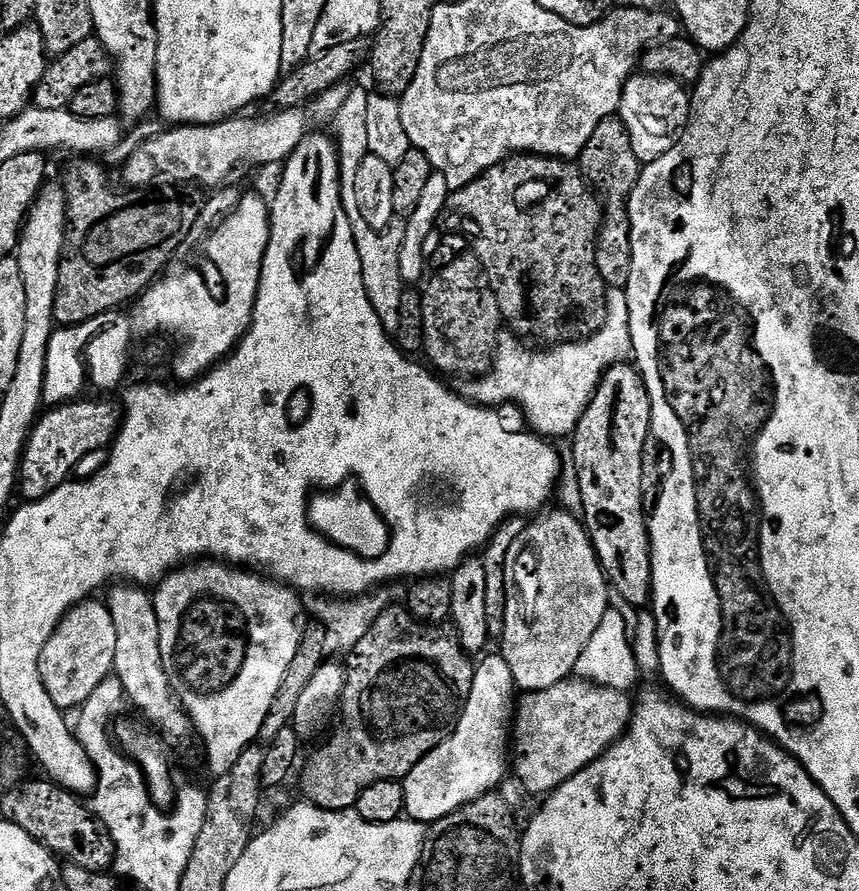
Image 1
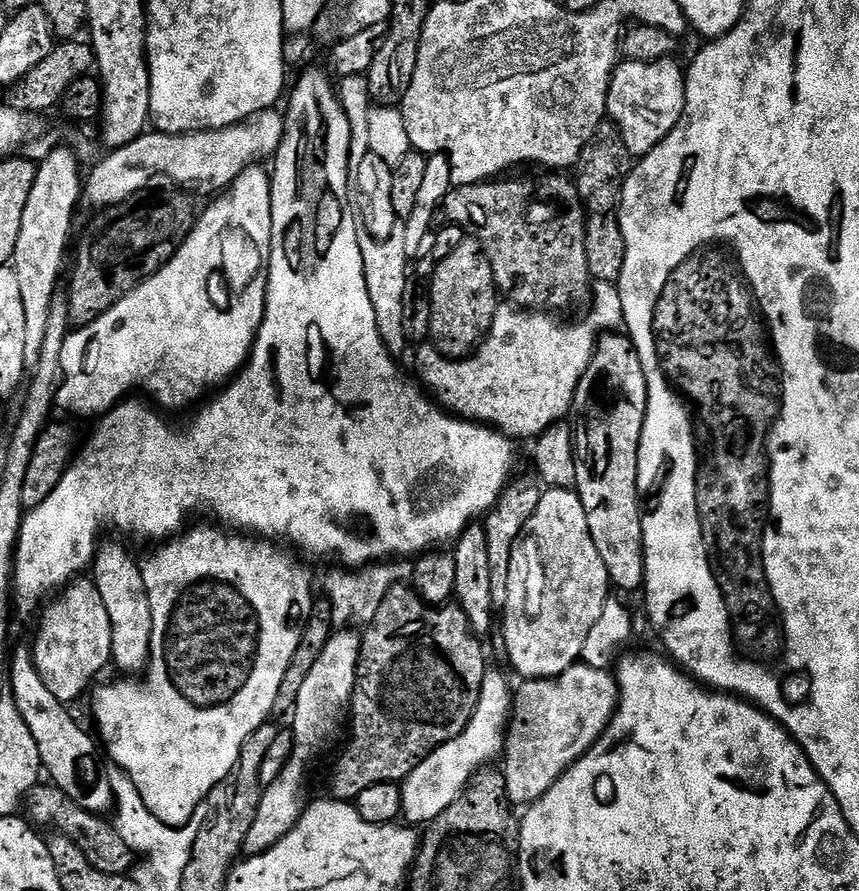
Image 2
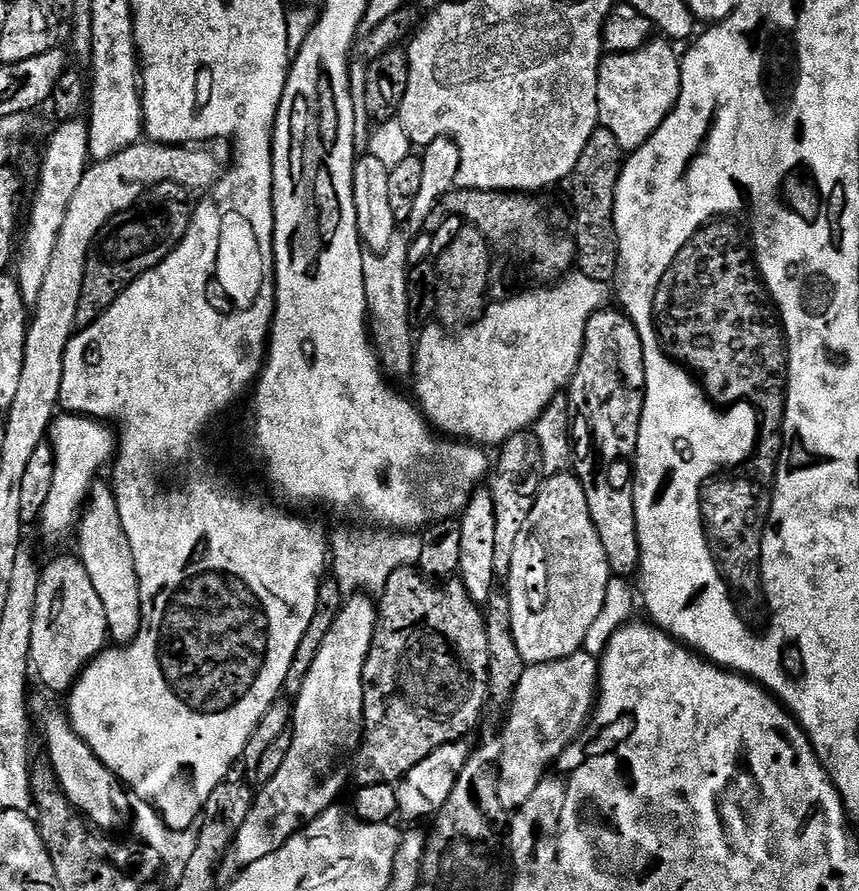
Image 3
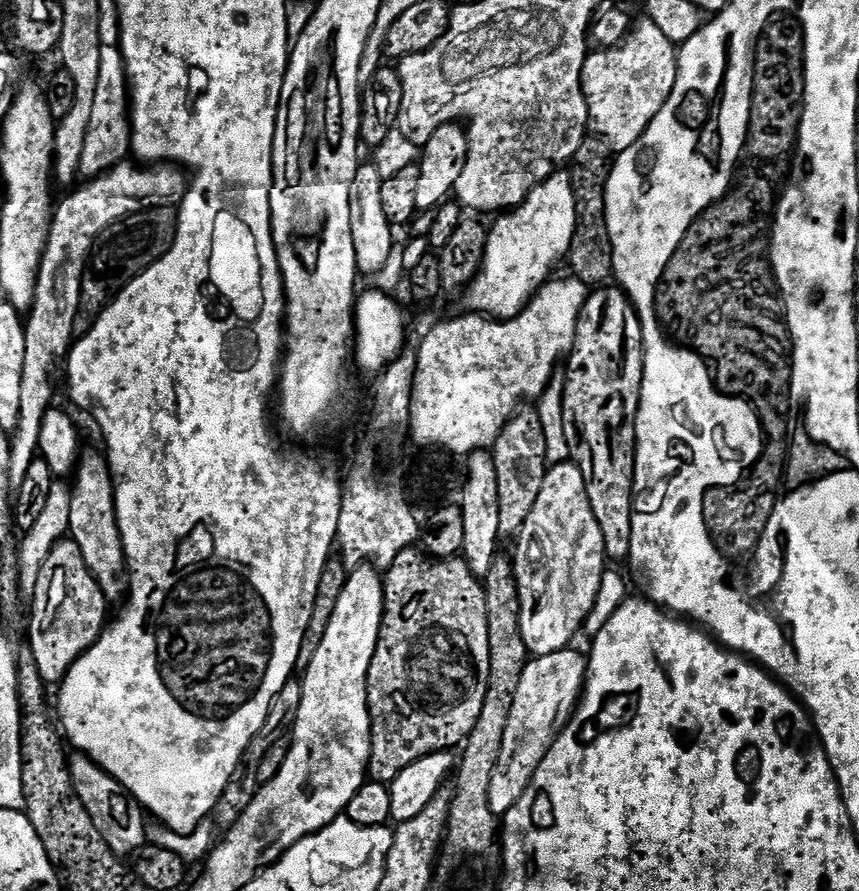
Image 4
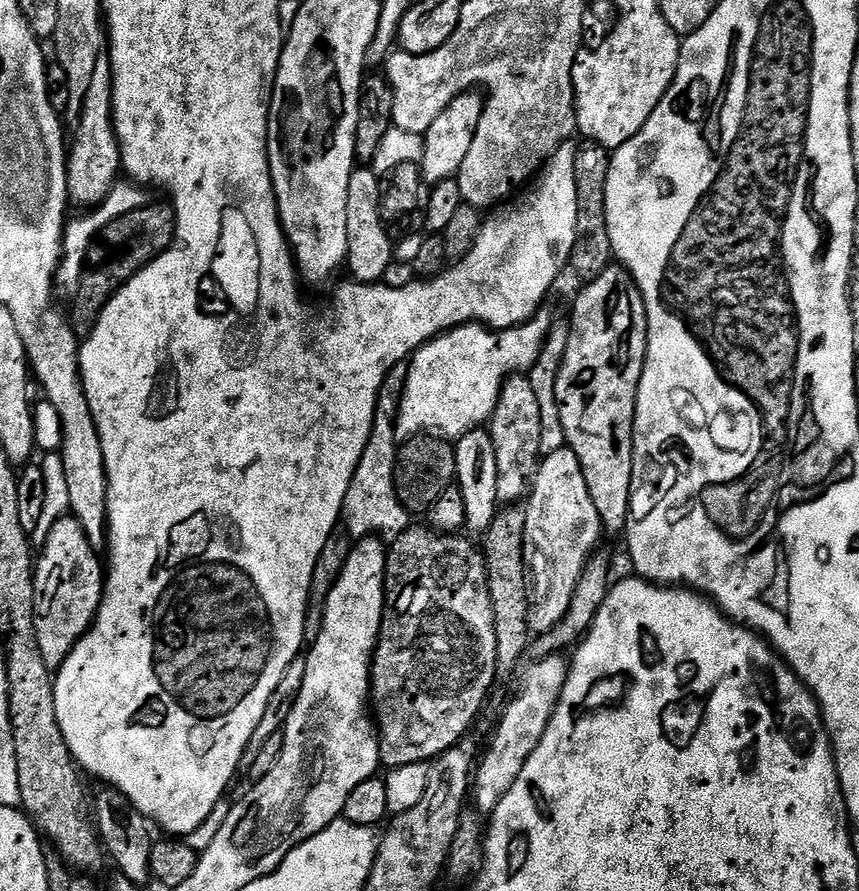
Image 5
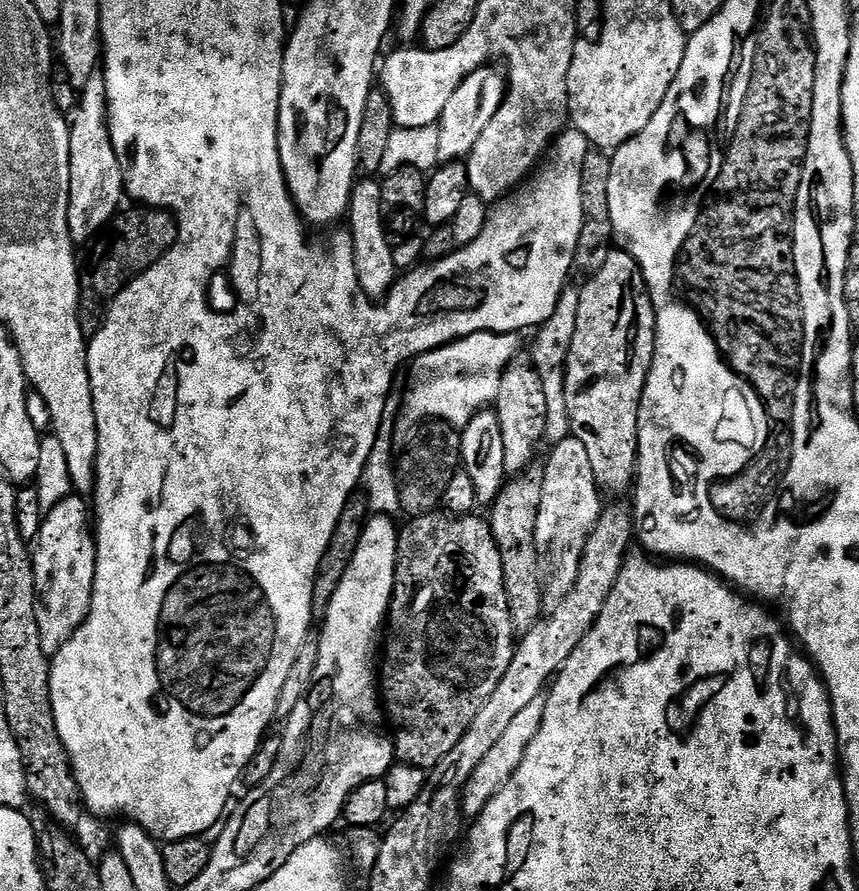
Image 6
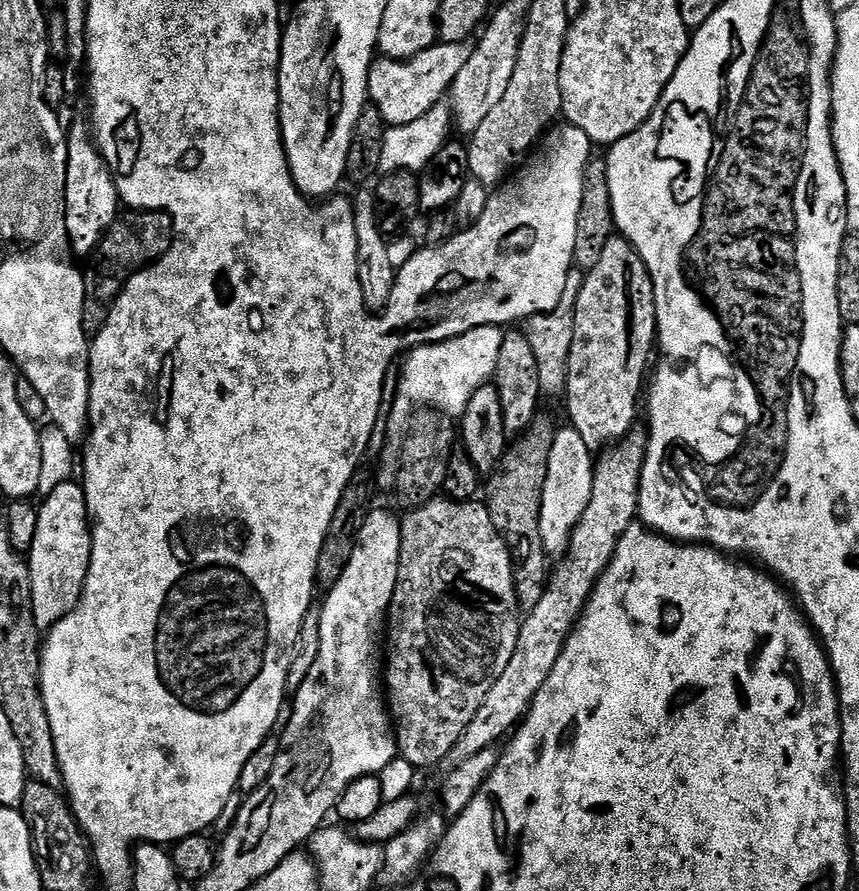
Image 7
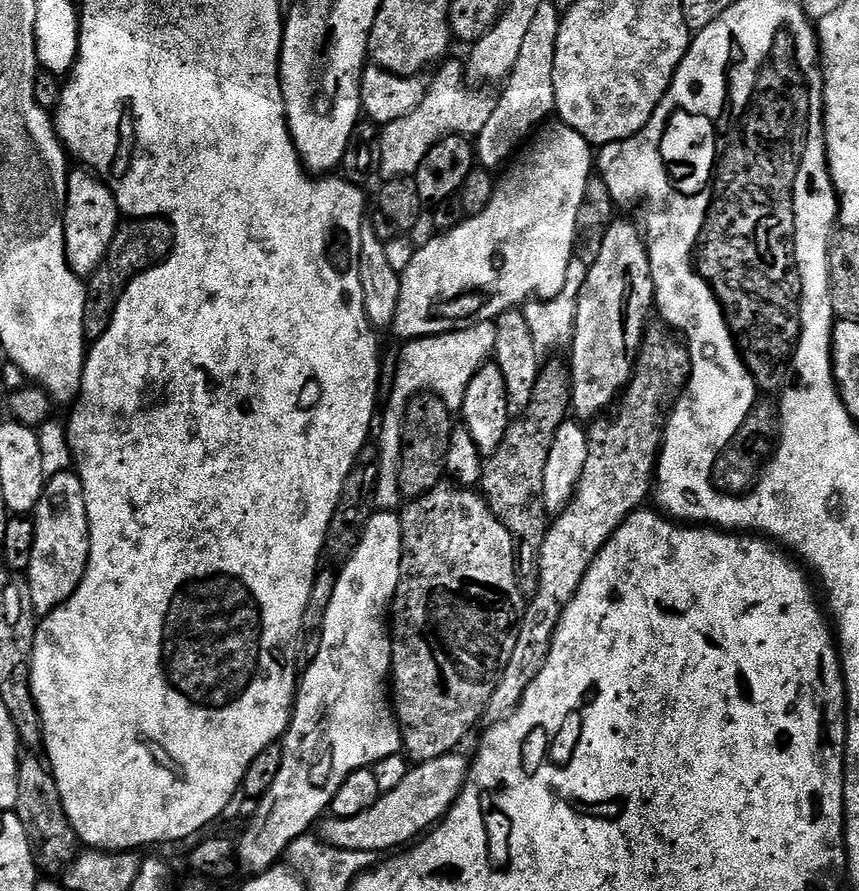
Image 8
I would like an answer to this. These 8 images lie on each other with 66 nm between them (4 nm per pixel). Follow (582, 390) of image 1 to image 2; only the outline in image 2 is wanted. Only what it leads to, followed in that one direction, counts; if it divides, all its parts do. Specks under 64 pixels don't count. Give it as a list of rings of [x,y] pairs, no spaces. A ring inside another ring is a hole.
[[[607,280],[595,281],[590,292],[591,304],[592,313],[585,324],[559,324],[552,317],[555,315],[547,311],[525,310],[508,302],[501,303],[494,313],[494,322],[487,336],[480,341],[471,356],[444,356],[431,343],[421,343],[415,349],[416,368],[421,376],[419,379],[423,387],[447,411],[461,418],[489,425],[509,438],[521,436],[522,439],[531,441],[541,436],[555,422],[563,421],[568,416],[568,411],[573,411],[580,379],[586,374],[592,355],[596,352],[596,341],[602,334],[619,329],[624,323],[620,289],[615,283]]]

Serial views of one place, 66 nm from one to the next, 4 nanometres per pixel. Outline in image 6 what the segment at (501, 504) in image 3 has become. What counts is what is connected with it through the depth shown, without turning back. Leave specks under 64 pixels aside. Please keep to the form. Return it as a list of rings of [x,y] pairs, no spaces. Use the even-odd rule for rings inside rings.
[[[527,355],[517,356],[504,367],[502,382],[498,382],[494,411],[498,414],[498,426],[502,426],[504,471],[519,474],[533,463],[532,454],[539,444],[541,446],[546,430],[546,401],[542,394],[542,381]]]

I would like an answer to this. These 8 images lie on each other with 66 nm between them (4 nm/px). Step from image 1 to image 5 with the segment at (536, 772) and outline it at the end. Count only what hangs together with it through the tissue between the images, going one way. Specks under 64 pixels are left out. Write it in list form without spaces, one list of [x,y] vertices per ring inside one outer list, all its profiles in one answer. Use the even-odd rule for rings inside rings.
[[[553,654],[535,662],[537,664],[529,670],[528,677],[524,680],[524,689],[516,701],[505,710],[504,717],[496,728],[492,749],[485,756],[483,753],[482,763],[474,774],[474,804],[476,800],[481,813],[491,814],[498,806],[498,802],[502,802],[504,795],[514,786],[516,779],[522,774],[522,768],[542,742],[546,726],[566,686],[570,664],[563,655]]]

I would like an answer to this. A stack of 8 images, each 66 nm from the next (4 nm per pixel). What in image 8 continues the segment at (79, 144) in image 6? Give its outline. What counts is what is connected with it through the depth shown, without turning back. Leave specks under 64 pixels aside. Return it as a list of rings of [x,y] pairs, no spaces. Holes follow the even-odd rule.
[[[91,170],[68,173],[68,197],[64,211],[64,241],[66,258],[75,276],[90,278],[106,258],[110,242],[114,242],[116,227],[122,222],[122,209],[116,205],[114,194],[107,183]]]

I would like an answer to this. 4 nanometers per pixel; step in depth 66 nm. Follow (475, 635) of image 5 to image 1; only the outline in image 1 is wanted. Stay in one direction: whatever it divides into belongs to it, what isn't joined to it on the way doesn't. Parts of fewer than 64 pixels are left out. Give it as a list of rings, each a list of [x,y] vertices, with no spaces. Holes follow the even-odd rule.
[[[404,606],[390,607],[385,610],[374,622],[374,626],[371,626],[367,631],[366,636],[358,642],[356,648],[347,653],[344,693],[340,696],[338,709],[338,720],[341,720],[344,725],[341,726],[337,736],[330,737],[328,744],[322,745],[309,758],[304,773],[302,773],[303,768],[299,773],[299,776],[301,775],[300,788],[304,791],[303,799],[309,804],[317,804],[319,808],[325,808],[331,812],[346,812],[355,809],[356,800],[362,794],[362,790],[366,790],[366,786],[374,786],[374,782],[386,782],[387,780],[403,781],[404,777],[410,774],[410,770],[414,770],[414,766],[418,762],[422,762],[422,758],[426,758],[426,754],[434,751],[450,733],[456,730],[456,723],[459,722],[462,710],[470,698],[470,686],[474,682],[475,673],[473,657],[465,652],[464,647],[460,645],[454,627],[444,624],[425,624],[412,617],[412,613]]]

